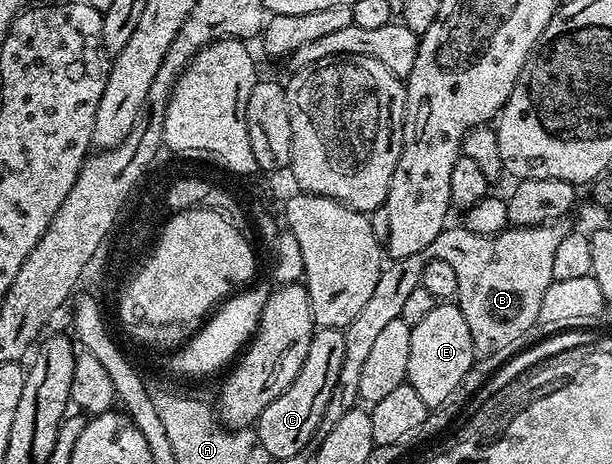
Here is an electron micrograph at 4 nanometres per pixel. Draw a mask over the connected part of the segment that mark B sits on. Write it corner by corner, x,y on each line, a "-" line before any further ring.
558,220
550,222
544,226
518,226
516,228
506,228
498,234
476,234
466,230
464,225
450,225
442,230
423,252
415,252
415,256
407,256
390,261
382,269
379,276
379,284
375,284
375,292
367,300
367,305
359,311
359,316
351,320
351,324
345,327
345,339
343,340
343,364
339,364
339,376
335,379
335,388
331,388
331,400
327,400
327,408
323,408
323,418
317,428
317,438
327,436
335,424
339,424
342,416
347,416
349,410
354,409
359,402
359,372
363,360
367,360
367,355
373,347
378,333
388,324
395,320
403,312
403,303
407,300
407,295
415,292
415,288
421,285
421,269
428,262
442,262
451,264
455,268
455,280
457,281
457,292
455,304
464,312
465,317
471,320
473,331
471,340
473,341
473,353
478,359
486,360
492,354
501,354
504,350
512,351
517,341
528,332
532,326
538,325
537,317
539,308
543,304
543,295
547,293
547,288
553,282
551,268
555,264
555,248
559,248
563,236
567,236
571,226
568,221

